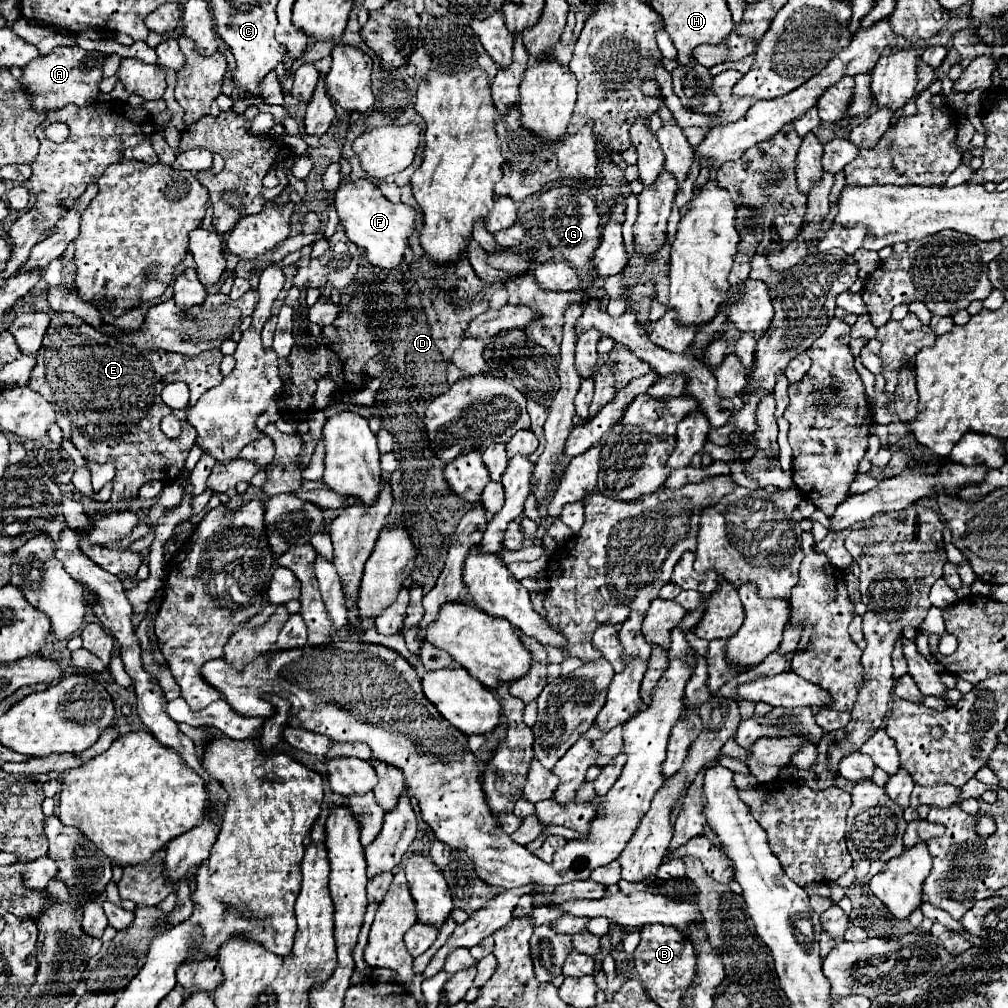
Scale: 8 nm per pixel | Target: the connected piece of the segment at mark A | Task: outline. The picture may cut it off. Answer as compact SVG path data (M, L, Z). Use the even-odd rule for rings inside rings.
M56 47L52 53L34 59L24 67L22 87L32 95L34 109L54 111L68 103L92 105L100 93L104 57L98 51L84 51L80 47Z

